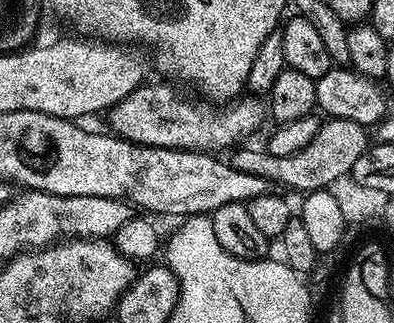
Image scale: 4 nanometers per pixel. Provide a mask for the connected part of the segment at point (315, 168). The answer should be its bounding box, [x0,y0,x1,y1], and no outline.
[236,118,368,193]

